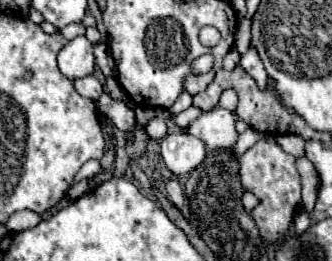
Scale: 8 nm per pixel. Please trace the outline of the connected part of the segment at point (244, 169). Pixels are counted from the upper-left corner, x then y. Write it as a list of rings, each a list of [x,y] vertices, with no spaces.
[[[265,139],[257,141],[247,153],[241,155],[241,183],[247,191],[255,193],[261,203],[251,211],[261,237],[267,243],[281,243],[281,239],[287,235],[293,217],[297,213],[297,203],[301,201],[301,181],[295,167],[295,157],[285,153],[277,143],[269,143]]]

